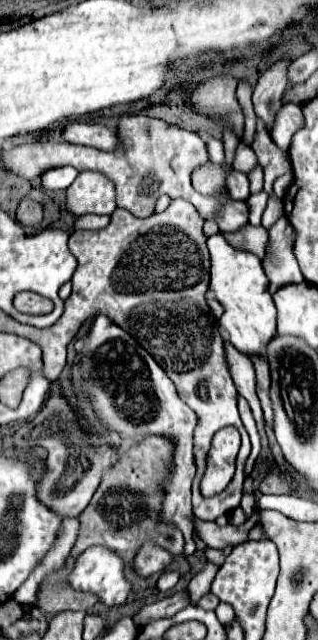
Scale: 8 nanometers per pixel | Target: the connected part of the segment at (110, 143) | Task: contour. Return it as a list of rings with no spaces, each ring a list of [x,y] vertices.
[[[68,123],[62,129],[62,139],[68,143],[96,147],[102,151],[112,151],[116,147],[116,131],[104,127],[102,123]]]

